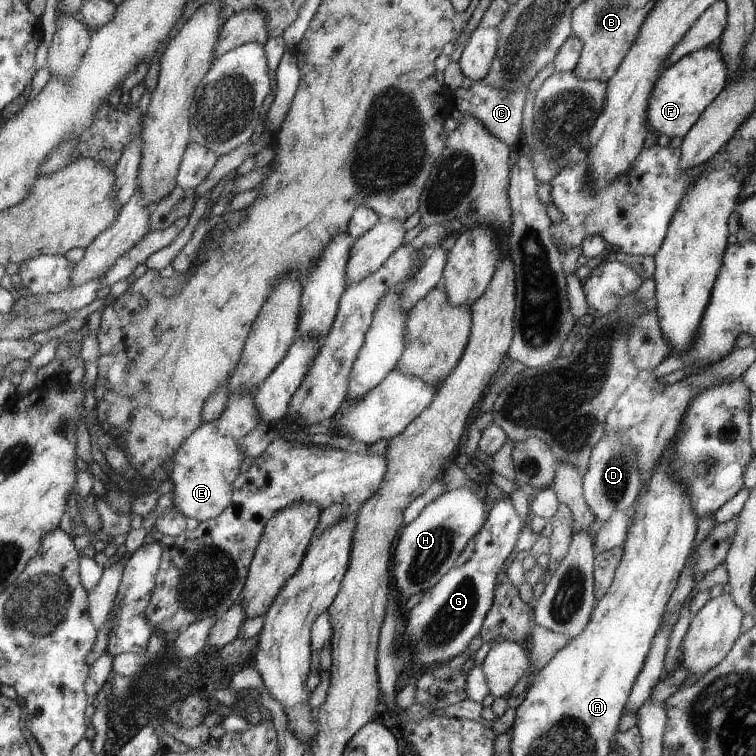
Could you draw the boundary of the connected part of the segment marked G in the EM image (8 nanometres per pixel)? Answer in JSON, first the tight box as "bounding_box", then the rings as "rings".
{"bounding_box":[406,494,524,666],"rings":[[[502,494],[494,501],[481,530],[462,550],[453,568],[426,590],[420,602],[410,610],[406,634],[410,636],[412,662],[438,666],[449,663],[461,655],[460,652],[465,653],[470,640],[483,629],[482,622],[485,622],[490,606],[493,606],[492,598],[495,598],[496,574],[500,573],[508,556],[513,554],[522,528],[524,520],[518,516],[510,496]]]}

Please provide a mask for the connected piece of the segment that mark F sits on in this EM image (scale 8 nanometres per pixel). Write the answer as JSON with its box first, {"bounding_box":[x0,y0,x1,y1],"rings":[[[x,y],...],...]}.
{"bounding_box":[649,48,730,140],"rings":[[[701,48],[680,58],[660,74],[653,94],[650,94],[649,130],[657,136],[667,136],[670,140],[676,136],[685,137],[730,79],[728,66],[716,48]]]}

